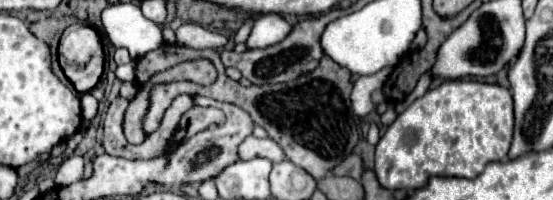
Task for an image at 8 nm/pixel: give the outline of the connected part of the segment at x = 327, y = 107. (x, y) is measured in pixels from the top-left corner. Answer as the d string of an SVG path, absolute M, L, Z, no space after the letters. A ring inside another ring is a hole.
M162 44L154 52L148 52L146 56L138 58L136 62L136 84L144 86L144 78L150 78L156 72L164 72L166 68L172 68L174 64L180 64L184 60L196 60L196 58L208 58L216 70L218 78L210 86L200 86L194 82L170 82L170 84L156 84L150 90L150 106L148 112L142 120L142 128L146 134L154 132L170 106L170 102L178 94L202 94L210 96L214 100L222 102L234 102L246 112L250 112L252 120L266 128L268 136L280 144L284 150L286 158L294 162L296 166L304 168L314 180L322 180L328 176L332 168L336 168L346 156L352 154L356 142L358 142L358 130L352 114L352 104L350 104L350 72L346 68L340 68L330 60L328 56L322 56L320 66L312 70L310 74L300 76L294 82L286 84L264 84L264 86L250 86L244 88L238 82L230 80L224 74L224 66L220 62L220 54L216 50L192 50L180 44Z

